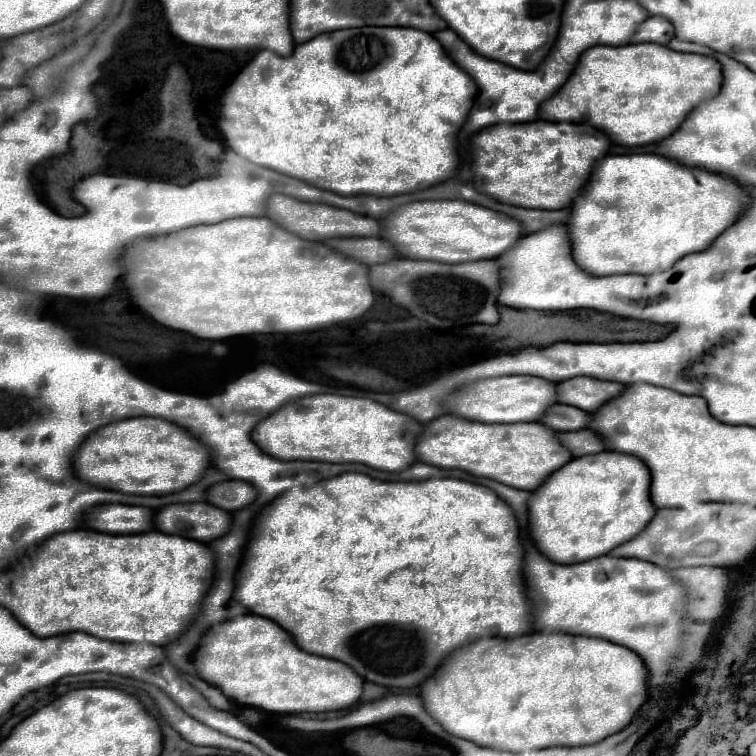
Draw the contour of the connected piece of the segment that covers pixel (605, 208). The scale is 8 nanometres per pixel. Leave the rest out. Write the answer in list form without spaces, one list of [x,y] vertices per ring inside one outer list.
[[[621,154],[621,156],[605,156],[601,160],[595,162],[589,180],[583,186],[583,194],[579,194],[573,204],[571,204],[571,212],[567,218],[567,234],[571,240],[571,250],[573,250],[573,258],[579,264],[579,268],[583,268],[587,274],[593,276],[613,276],[613,274],[655,274],[659,270],[667,270],[671,268],[679,258],[705,250],[727,226],[731,226],[731,222],[735,222],[735,218],[739,218],[739,210],[743,210],[743,206],[747,206],[747,194],[743,194],[743,190],[739,190],[739,186],[735,186],[733,182],[727,182],[727,178],[719,178],[719,174],[707,174],[707,170],[695,170],[695,168],[685,168],[679,166],[677,162],[671,162],[669,158],[663,158],[659,154]]]

